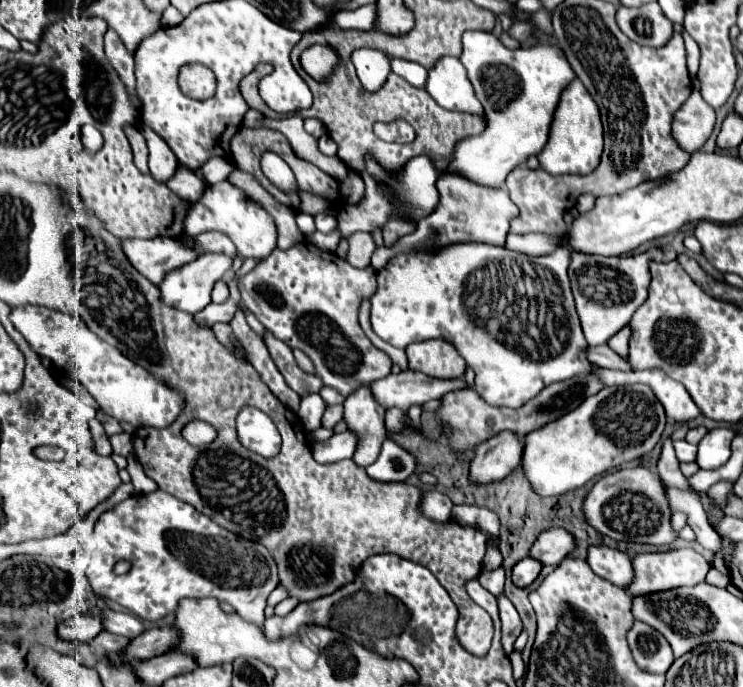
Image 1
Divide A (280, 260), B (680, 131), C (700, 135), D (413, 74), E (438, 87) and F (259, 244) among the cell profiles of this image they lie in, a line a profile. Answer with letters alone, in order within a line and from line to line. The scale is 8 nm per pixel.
A
B C
D
E
F

